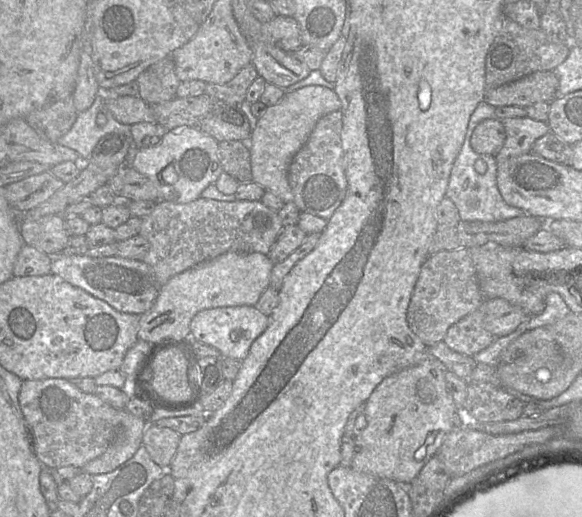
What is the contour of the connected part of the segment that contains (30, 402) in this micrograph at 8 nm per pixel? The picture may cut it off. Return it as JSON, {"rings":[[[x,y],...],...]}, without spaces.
{"rings":[[[67,379],[26,380],[22,382],[19,404],[32,434],[33,450],[43,467],[58,469],[75,466],[82,469],[88,462],[101,456],[121,429],[126,409],[116,409],[94,393],[86,393]]]}

